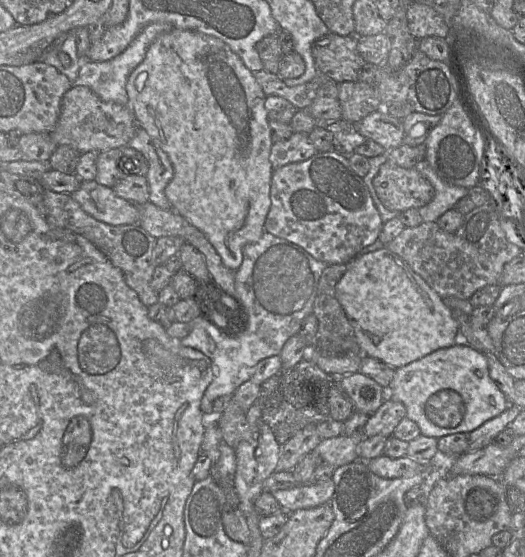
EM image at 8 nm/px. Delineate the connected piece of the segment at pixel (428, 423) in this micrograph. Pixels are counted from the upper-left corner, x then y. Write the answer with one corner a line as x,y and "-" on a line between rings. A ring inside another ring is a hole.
462,341
396,369
387,392
389,398
405,406
406,417
418,425
421,435
436,439
455,433
470,433
509,407
509,401
489,376
486,354

